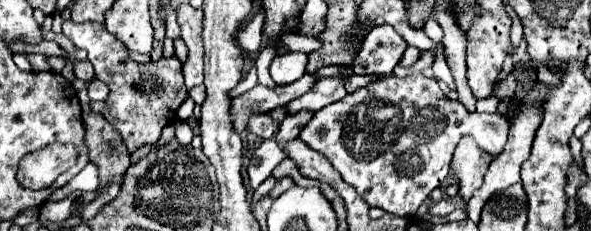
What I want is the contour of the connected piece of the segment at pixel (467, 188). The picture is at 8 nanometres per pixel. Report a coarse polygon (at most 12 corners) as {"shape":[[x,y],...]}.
{"shape":[[462,139],[452,159],[464,203],[482,185],[492,155]]}

